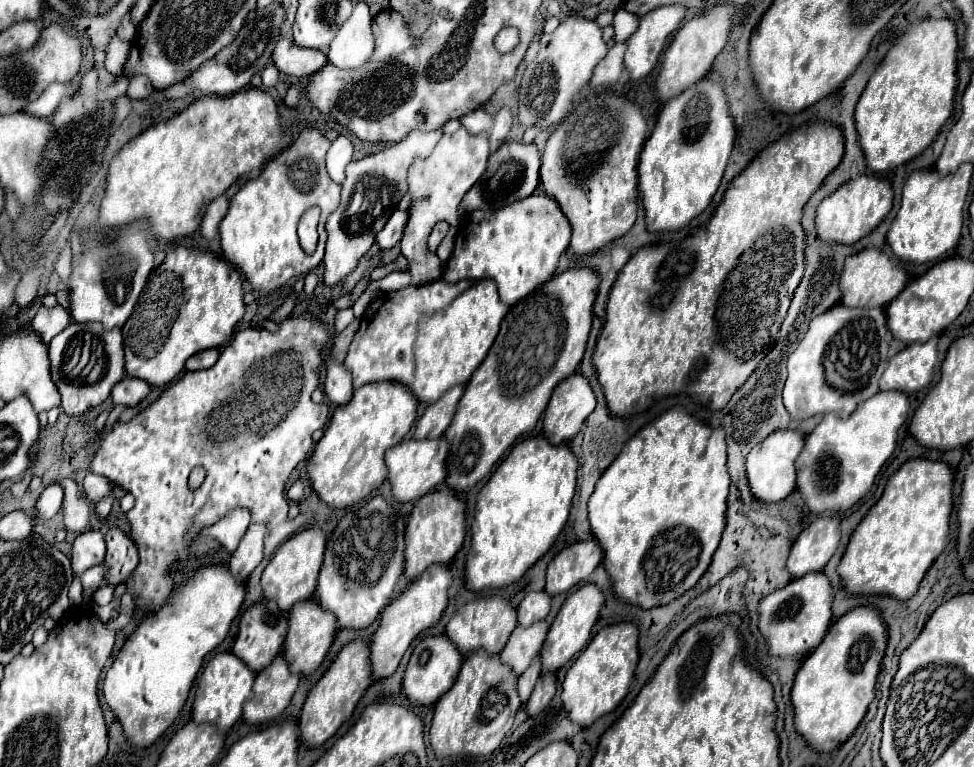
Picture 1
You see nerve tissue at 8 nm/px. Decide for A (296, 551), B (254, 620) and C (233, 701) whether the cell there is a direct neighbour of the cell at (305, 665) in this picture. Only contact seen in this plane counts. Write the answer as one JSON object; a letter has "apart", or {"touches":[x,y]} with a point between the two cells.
{"A":{"touches":[299,601]},"B":{"touches":[286,632]},"C":"apart"}

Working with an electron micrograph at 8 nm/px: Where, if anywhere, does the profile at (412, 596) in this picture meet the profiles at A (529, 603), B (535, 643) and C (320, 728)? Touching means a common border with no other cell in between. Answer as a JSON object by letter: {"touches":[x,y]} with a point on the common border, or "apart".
{"A":"apart","B":"apart","C":{"touches":[370,660]}}

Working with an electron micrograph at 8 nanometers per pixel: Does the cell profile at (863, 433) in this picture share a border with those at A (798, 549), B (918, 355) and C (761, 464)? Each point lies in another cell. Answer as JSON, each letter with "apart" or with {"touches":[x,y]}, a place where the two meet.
{"A":{"touches":[826,513]},"B":{"touches":[895,390]},"C":{"touches":[795,461]}}

